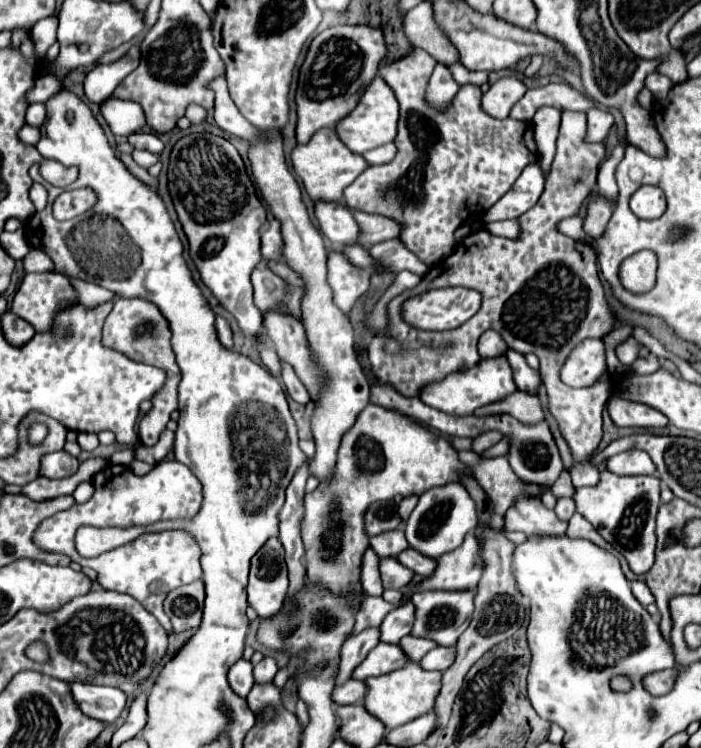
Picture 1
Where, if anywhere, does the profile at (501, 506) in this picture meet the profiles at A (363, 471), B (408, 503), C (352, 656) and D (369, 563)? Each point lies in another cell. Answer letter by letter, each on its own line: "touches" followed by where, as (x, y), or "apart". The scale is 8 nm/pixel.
A: touches (463, 463)
B: apart
C: apart
D: apart

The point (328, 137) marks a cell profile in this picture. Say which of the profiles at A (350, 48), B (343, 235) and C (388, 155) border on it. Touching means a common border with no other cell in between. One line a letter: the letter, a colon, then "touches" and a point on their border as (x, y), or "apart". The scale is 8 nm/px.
A: touches (315, 132)
B: touches (326, 201)
C: touches (366, 159)

